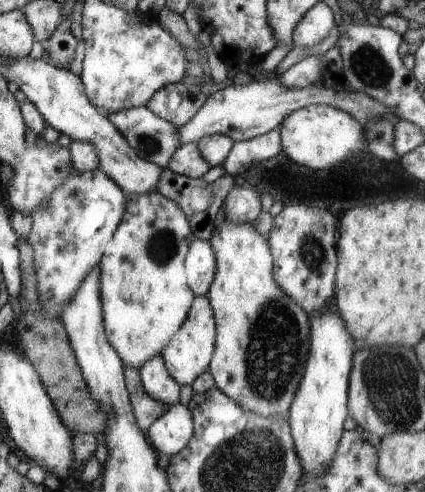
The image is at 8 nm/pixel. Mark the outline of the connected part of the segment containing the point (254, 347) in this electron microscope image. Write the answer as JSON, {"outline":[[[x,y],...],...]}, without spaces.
{"outline":[[[224,220],[211,234],[210,242],[217,253],[218,271],[206,296],[217,318],[217,346],[208,369],[215,386],[226,392],[243,410],[259,416],[281,414],[283,418],[289,418],[291,404],[299,390],[299,382],[303,380],[310,355],[311,326],[305,310],[275,282],[274,256],[267,238],[268,235],[255,230],[252,222],[233,224],[229,220]]]}

